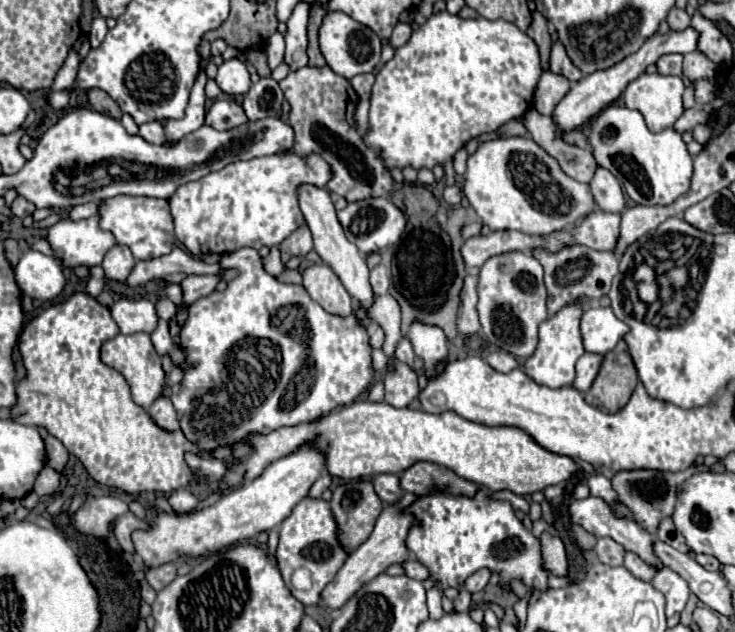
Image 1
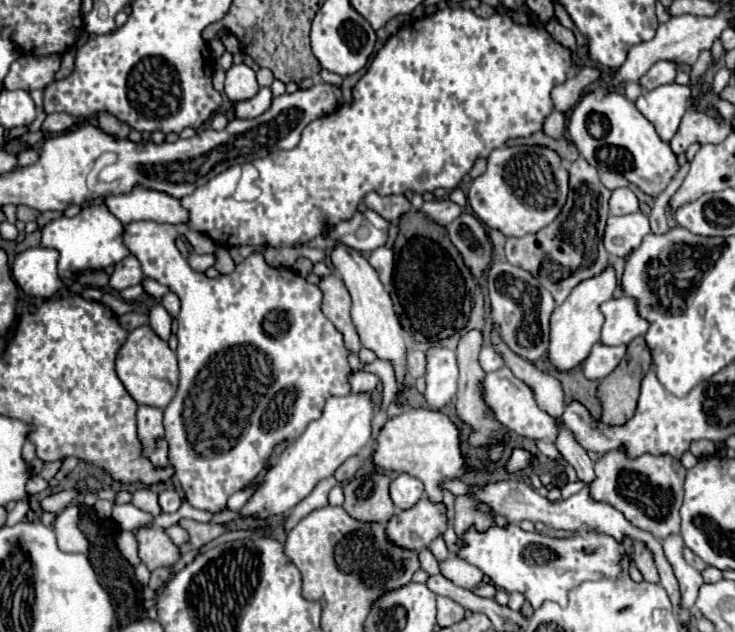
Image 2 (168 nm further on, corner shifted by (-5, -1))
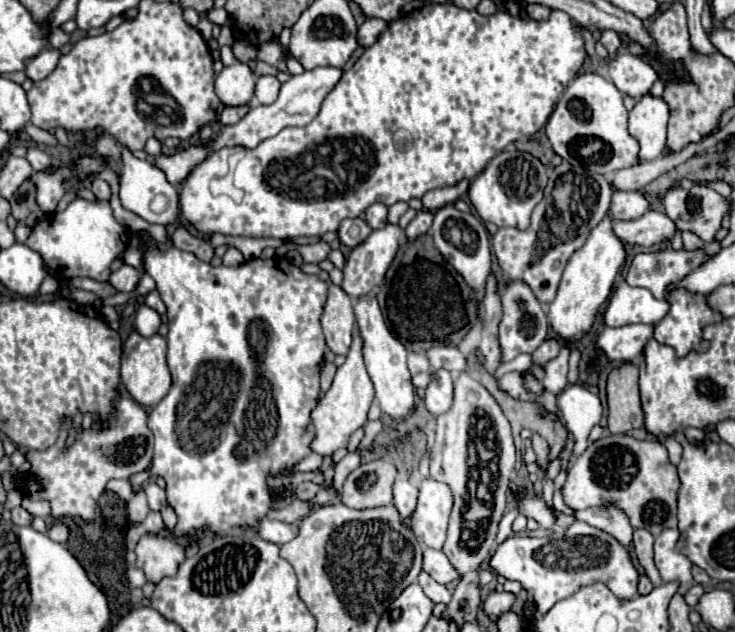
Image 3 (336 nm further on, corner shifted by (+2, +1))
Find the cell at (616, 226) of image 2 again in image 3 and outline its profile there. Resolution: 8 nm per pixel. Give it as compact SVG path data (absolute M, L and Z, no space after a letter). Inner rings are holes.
M648 211L644 213L644 217L636 221L614 219L612 227L622 243L642 245L642 247L660 245L664 239L672 239L676 229L676 225L666 217L664 211Z

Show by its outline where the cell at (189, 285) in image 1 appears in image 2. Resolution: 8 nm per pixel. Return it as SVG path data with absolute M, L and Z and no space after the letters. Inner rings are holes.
M167 293L163 299L161 299L161 305L167 309L167 313L171 317L175 317L179 313L179 297L175 293Z

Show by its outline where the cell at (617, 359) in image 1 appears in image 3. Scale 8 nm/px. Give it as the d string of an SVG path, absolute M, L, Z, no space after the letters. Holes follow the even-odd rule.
M622 363L612 369L606 379L608 395L608 431L628 433L642 427L642 407L638 395L638 367L636 363Z

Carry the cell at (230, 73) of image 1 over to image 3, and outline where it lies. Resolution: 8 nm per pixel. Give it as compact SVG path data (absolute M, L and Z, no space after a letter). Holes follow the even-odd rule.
M236 61L234 65L224 67L220 71L214 87L216 87L216 95L224 105L236 107L252 99L254 83L256 83L256 75L250 71L250 67L246 63Z

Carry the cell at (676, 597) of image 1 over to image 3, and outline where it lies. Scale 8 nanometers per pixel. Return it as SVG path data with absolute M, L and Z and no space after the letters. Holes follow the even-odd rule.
M664 529L656 539L654 539L654 561L656 567L662 575L662 581L674 581L678 583L678 593L684 595L692 585L692 573L690 573L690 559L676 549L676 541L678 541L680 533L678 529Z

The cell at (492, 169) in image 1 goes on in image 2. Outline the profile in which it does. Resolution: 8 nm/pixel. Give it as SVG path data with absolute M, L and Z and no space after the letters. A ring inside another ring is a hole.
M515 145L515 147L501 147L491 151L487 159L487 171L477 177L471 183L469 189L469 205L473 207L475 215L491 229L499 229L505 237L523 237L529 233L537 233L547 223L559 215L569 191L569 179L567 169L561 165L561 157L547 149L547 147L527 147L527 145Z

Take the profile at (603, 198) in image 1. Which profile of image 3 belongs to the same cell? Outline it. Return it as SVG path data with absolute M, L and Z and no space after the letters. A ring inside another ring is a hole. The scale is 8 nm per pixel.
M614 191L610 215L614 219L638 219L648 211L648 201L636 191Z

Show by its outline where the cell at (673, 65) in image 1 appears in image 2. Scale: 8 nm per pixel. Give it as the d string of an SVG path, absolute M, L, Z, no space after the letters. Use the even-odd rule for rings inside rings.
M657 61L651 65L651 69L639 79L639 85L643 87L643 91L651 91L659 85L667 85L675 81L677 75L677 65L671 61Z

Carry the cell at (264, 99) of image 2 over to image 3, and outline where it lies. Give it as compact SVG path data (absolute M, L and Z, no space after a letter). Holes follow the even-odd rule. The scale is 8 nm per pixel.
M240 105L240 107L224 107L220 113L220 123L222 125L234 125L238 123L246 113L250 111L250 105Z

